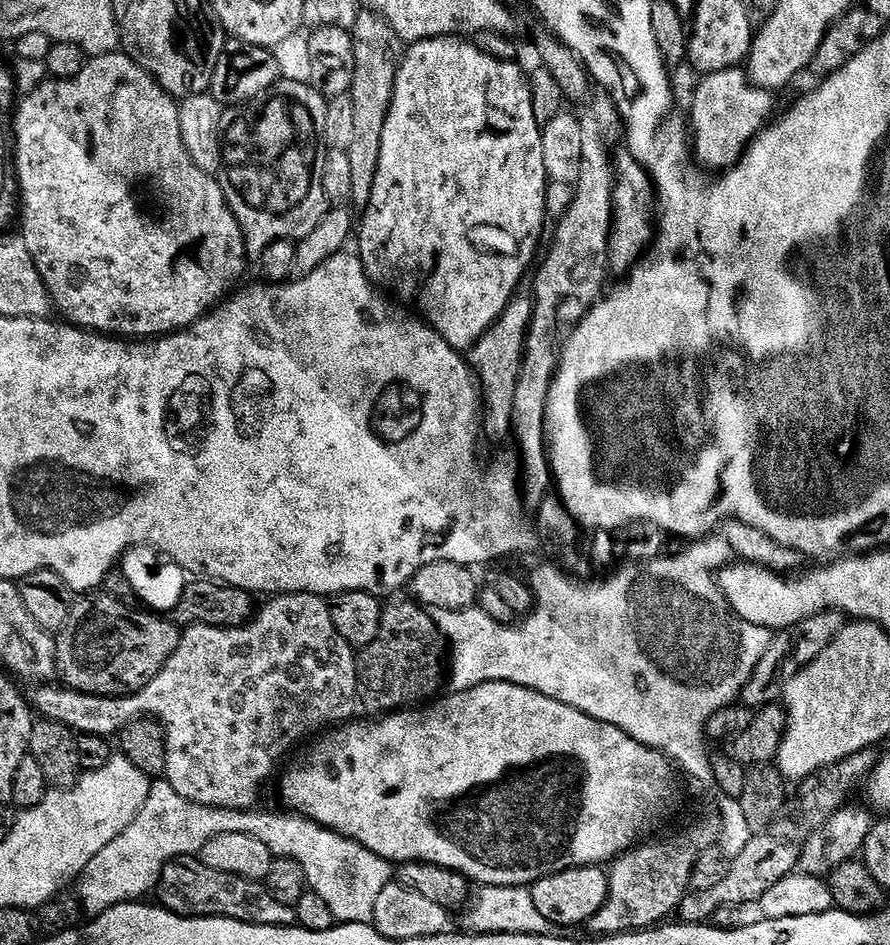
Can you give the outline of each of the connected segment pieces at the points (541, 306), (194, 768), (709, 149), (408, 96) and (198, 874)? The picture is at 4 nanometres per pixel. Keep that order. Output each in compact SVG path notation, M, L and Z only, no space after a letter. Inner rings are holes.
M607 94L593 95L583 105L584 113L579 113L582 128L582 166L581 173L574 185L576 193L556 228L556 237L548 248L548 253L539 261L536 272L536 292L532 306L532 321L528 327L528 337L524 343L524 361L518 378L518 390L514 394L512 410L511 435L516 436L516 444L520 447L520 468L518 479L523 499L529 509L536 510L544 500L546 490L551 489L554 477L550 469L550 445L546 425L548 422L548 395L552 389L552 379L556 376L556 368L560 365L560 353L564 347L566 334L571 332L592 308L597 300L605 295L604 283L610 277L610 261L608 259L608 243L612 233L612 195L616 185L616 165L614 163L614 145L622 136L620 111L612 97Z
M286 592L271 597L267 602L269 604L264 609L260 608L252 619L240 628L212 628L210 625L202 624L189 627L181 635L180 645L174 650L174 654L168 659L166 666L162 666L159 674L141 692L135 692L133 696L87 696L85 692L73 692L67 686L59 686L60 688L40 686L35 689L35 711L43 719L64 724L77 734L84 733L105 738L115 737L131 720L139 720L147 716L155 718L164 728L164 737L166 738L166 770L164 776L170 782L170 786L174 786L174 790L178 790L178 794L182 798L207 808L255 809L259 805L256 803L260 800L260 791L263 790L264 783L271 778L276 763L299 740L306 739L308 731L316 732L315 734L323 733L333 726L340 726L351 721L355 717L352 715L355 714L356 708L358 712L358 697L356 694L357 653L340 637L338 630L334 630L334 622L330 622L329 601L325 597L315 596L309 592Z
M740 66L707 73L701 80L704 81L692 96L692 124L690 120L695 159L705 169L735 168L752 139L773 119L776 100L772 96L775 95L767 88L755 88L748 79L747 71Z
M439 36L429 40L418 40L407 45L404 61L400 64L398 78L394 82L394 98L390 114L386 118L386 130L382 130L381 157L378 161L374 190L370 194L368 207L363 209L364 221L358 224L358 255L364 273L377 289L407 306L419 319L430 325L447 344L457 352L467 353L482 338L486 330L506 310L506 306L517 295L520 279L529 272L537 259L536 247L544 232L544 215L548 212L548 188L550 181L543 158L542 125L535 121L531 106L529 77L520 73L519 63L498 61L482 54L473 41L458 36Z
M180 856L172 860L162 870L154 889L159 907L175 916L190 916L194 920L233 920L243 924L253 924L263 928L290 928L296 924L296 913L290 905L282 905L274 898L264 882L247 880L238 874L222 874L222 870L210 870L196 856Z

